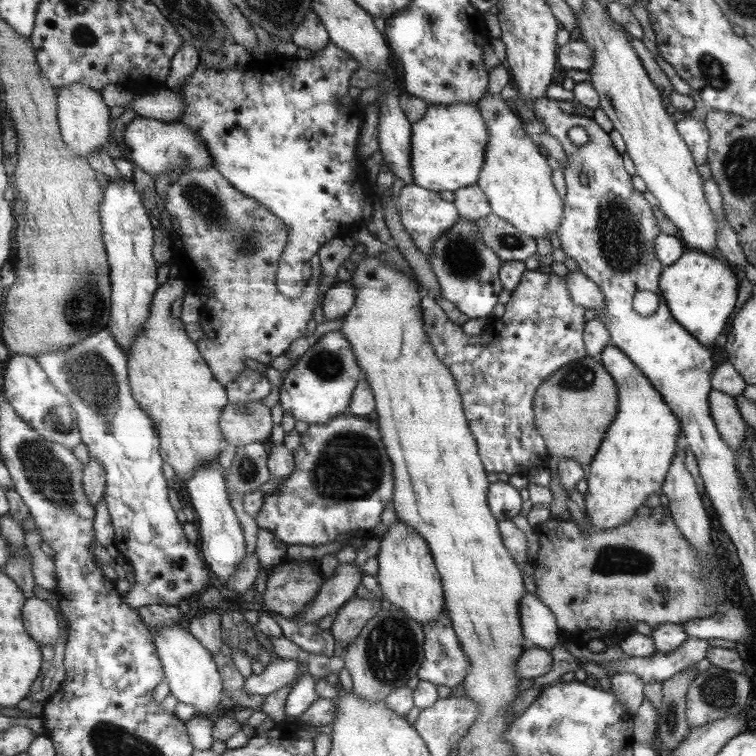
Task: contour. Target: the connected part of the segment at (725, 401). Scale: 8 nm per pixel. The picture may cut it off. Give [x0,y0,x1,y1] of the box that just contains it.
[709,389,745,455]

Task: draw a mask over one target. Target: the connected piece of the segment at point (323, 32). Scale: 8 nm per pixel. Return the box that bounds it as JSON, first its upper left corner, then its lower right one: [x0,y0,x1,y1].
[291,10,328,53]

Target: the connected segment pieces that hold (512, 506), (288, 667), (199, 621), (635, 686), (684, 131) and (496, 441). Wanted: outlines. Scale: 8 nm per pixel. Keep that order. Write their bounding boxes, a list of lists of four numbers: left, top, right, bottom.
[[487,481,522,522],[243,659,299,696],[184,608,222,656],[610,672,644,714],[677,117,707,165],[420,269,586,476]]

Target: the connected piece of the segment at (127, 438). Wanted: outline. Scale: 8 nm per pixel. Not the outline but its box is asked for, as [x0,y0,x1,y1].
[34,329,207,608]

